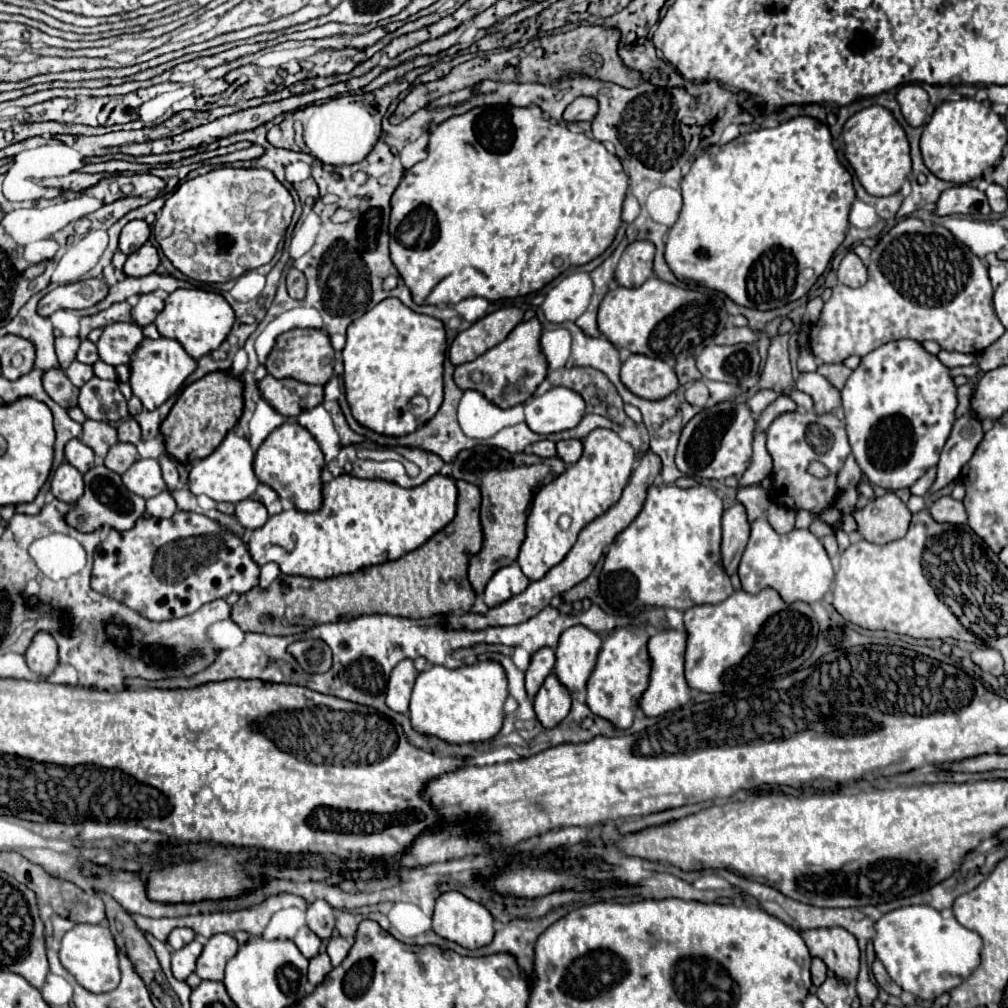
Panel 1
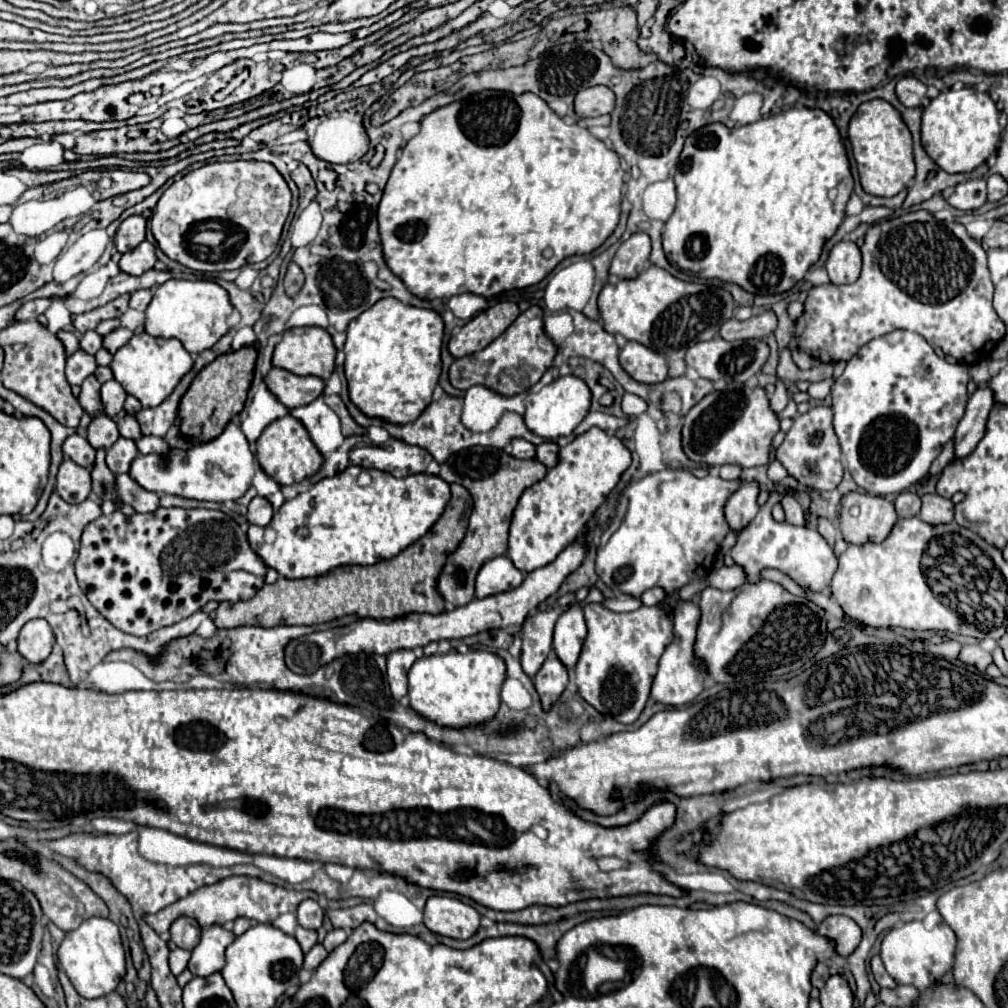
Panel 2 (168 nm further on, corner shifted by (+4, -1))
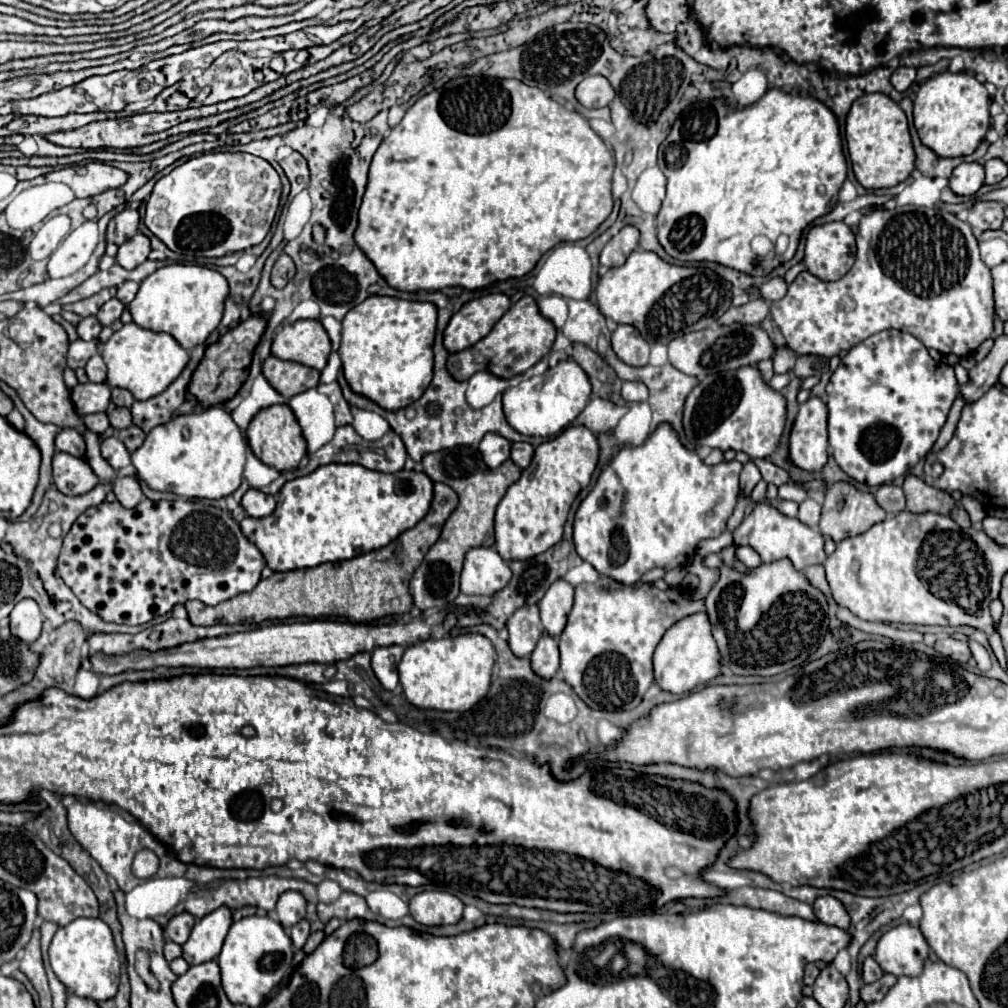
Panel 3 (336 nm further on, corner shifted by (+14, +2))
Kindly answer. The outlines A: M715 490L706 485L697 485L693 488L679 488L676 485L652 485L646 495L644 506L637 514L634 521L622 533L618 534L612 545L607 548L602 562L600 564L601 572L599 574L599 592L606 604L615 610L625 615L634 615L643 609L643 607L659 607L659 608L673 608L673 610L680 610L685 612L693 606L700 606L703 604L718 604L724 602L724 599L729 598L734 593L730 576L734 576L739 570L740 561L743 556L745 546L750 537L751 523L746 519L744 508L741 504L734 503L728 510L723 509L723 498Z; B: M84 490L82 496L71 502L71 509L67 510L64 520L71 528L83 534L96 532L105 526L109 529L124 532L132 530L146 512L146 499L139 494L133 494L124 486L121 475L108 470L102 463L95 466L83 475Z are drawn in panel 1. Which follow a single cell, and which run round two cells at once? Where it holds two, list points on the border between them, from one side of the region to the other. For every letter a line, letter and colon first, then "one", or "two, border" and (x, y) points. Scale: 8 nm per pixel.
A: two, border (724, 511), (720, 521), (720, 563), (722, 569), (729, 576)
B: one

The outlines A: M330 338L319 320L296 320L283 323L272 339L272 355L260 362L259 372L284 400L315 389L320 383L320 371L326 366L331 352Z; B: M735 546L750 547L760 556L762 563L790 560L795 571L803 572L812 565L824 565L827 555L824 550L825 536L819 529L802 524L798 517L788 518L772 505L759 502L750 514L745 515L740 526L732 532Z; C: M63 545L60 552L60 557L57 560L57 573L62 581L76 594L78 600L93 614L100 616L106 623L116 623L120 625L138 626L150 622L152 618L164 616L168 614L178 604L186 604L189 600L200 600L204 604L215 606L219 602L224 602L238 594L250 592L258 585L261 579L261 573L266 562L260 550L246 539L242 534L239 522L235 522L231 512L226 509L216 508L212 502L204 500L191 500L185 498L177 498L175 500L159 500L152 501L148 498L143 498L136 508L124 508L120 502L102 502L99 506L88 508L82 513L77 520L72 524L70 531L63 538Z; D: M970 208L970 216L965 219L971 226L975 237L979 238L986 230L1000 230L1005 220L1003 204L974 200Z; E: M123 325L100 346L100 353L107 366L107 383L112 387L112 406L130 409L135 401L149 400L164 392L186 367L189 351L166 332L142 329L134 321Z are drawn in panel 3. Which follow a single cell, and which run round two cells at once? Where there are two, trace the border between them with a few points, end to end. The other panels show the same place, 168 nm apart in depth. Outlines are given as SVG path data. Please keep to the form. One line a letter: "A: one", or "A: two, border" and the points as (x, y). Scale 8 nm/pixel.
A: two, border (272, 355), (280, 359), (314, 367), (319, 371)
B: one
C: one
D: one
E: two, border (112, 387), (117, 386), (126, 389), (135, 400)

